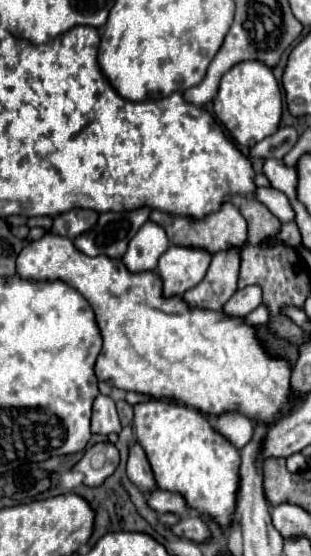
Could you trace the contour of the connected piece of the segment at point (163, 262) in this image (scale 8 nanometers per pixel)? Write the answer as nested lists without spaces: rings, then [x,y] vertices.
[[[170,246],[158,262],[158,276],[162,280],[162,294],[182,296],[186,290],[196,286],[210,264],[212,256],[198,248],[180,248]]]

